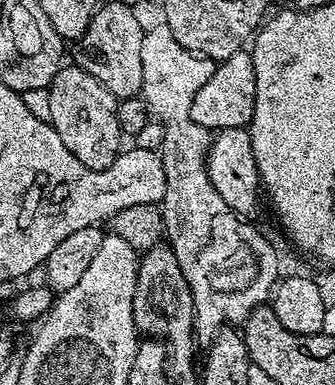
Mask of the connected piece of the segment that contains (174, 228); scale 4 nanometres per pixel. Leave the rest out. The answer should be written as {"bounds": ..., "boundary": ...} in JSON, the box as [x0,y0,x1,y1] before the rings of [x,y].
{"bounds":[141,24,281,344],"boundary":[[[159,24],[159,26],[153,27],[152,30],[150,27],[144,33],[143,39],[141,40],[141,76],[143,77],[141,97],[147,106],[148,115],[163,128],[161,155],[165,168],[166,187],[161,209],[163,212],[165,242],[177,256],[177,264],[189,284],[189,292],[193,298],[193,312],[195,313],[195,336],[203,344],[210,343],[211,339],[220,330],[230,327],[232,324],[241,324],[244,322],[249,316],[249,312],[253,312],[255,306],[266,303],[272,297],[273,291],[281,278],[281,273],[279,274],[279,254],[275,251],[274,244],[251,223],[251,220],[235,214],[233,208],[229,208],[229,204],[225,204],[225,200],[221,200],[221,195],[217,193],[217,188],[213,188],[213,180],[209,180],[209,172],[207,171],[207,150],[211,146],[213,134],[212,131],[201,128],[201,124],[197,124],[189,116],[189,108],[193,108],[193,96],[197,96],[197,91],[209,81],[209,76],[213,76],[216,65],[217,63],[214,58],[204,58],[202,54],[195,54],[189,48],[179,46],[173,36],[173,32],[169,32],[169,28],[165,24]]]}

